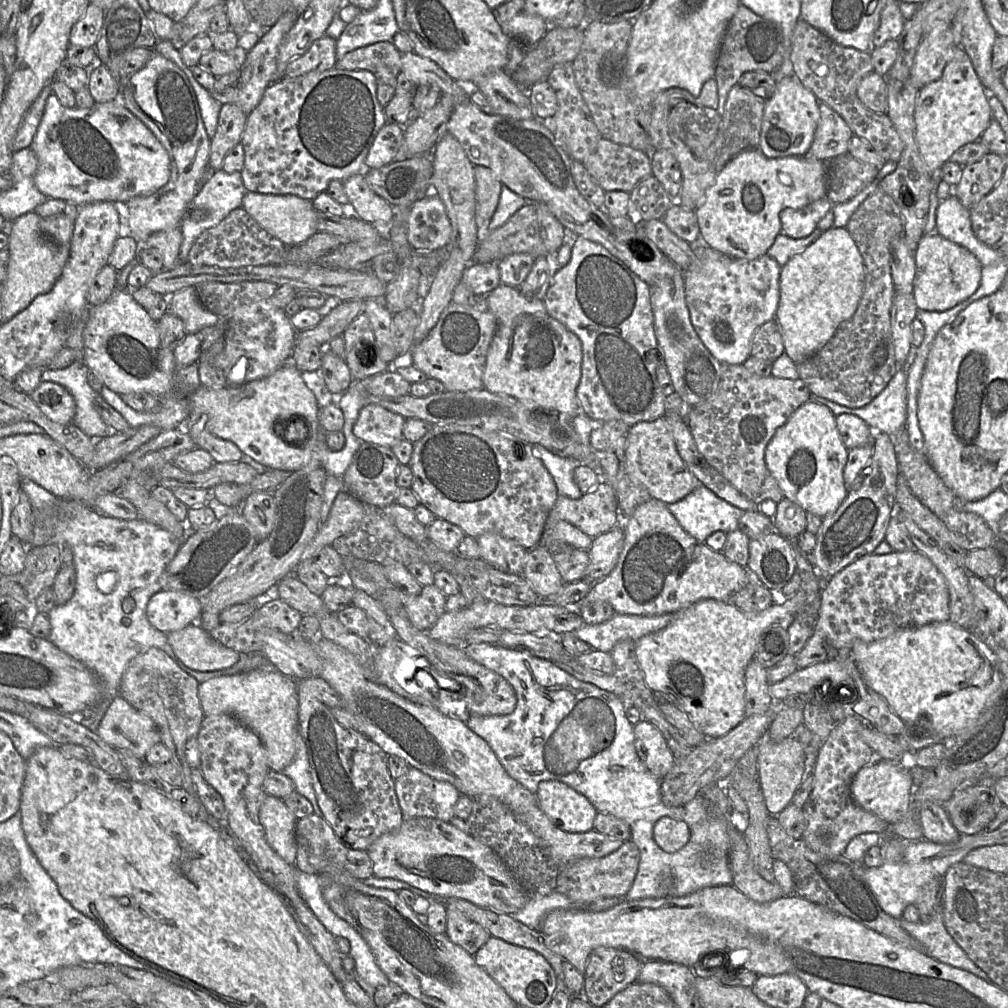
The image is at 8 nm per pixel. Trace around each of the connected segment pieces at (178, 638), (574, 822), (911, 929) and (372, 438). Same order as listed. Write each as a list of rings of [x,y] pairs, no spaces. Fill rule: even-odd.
[[[198,623],[166,635],[175,655],[195,671],[223,670],[240,659],[240,653],[215,641]]]
[[[558,780],[541,781],[536,798],[541,810],[561,830],[585,832],[594,829],[597,809],[569,785]]]
[[[943,896],[928,923],[912,923],[901,919],[900,925],[922,944],[924,953],[929,957],[988,980],[987,974],[968,957],[947,931],[943,920]]]
[[[379,405],[364,406],[353,427],[354,435],[361,442],[393,448],[403,439],[406,418]]]

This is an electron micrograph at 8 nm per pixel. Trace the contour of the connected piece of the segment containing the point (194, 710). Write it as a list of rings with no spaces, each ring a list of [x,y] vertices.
[[[152,647],[144,653],[138,654],[127,665],[122,676],[119,694],[134,708],[148,715],[156,724],[163,744],[171,753],[171,762],[181,773],[182,787],[187,792],[195,795],[195,787],[192,782],[192,768],[189,766],[185,749],[191,738],[196,738],[201,728],[204,713],[198,696],[199,683],[195,678],[183,671],[163,650]]]

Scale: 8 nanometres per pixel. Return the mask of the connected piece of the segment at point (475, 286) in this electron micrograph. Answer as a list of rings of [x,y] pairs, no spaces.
[[[472,262],[461,278],[477,297],[484,297],[501,284],[497,263]]]

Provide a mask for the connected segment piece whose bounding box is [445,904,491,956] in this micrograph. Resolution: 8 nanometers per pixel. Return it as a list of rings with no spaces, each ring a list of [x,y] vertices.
[[[446,905],[447,937],[456,945],[462,947],[472,956],[491,936],[481,925],[471,921],[454,905]]]

